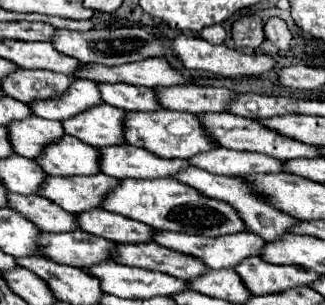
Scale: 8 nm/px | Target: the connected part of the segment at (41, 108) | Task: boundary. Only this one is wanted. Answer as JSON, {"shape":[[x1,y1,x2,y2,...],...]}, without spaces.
{"shape":[[76,79,70,85,70,89,66,91,66,95,62,95,58,99,42,101,42,103,30,103,30,107,32,107,32,113,38,117,64,121,64,119,72,119,74,115,100,105,100,103,102,103,102,97,98,91,98,83,94,83,90,79]]}

